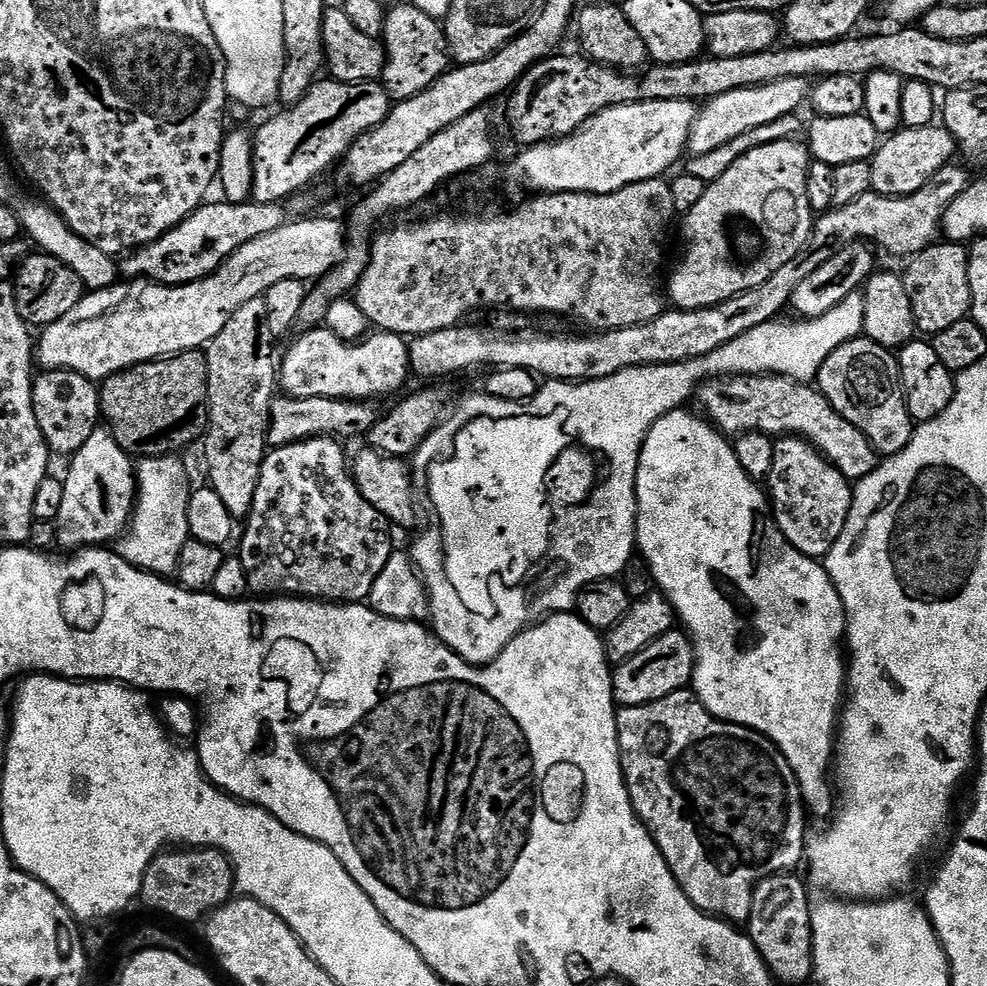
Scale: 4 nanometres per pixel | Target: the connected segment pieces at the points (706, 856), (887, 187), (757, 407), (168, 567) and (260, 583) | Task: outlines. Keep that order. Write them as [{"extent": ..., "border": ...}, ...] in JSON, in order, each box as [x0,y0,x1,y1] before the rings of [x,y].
[{"extent":[616,690,806,926],"border":[[[692,690],[675,692],[666,698],[658,698],[658,702],[650,702],[642,706],[621,707],[616,714],[616,729],[620,747],[620,764],[624,767],[624,781],[628,784],[632,808],[644,823],[644,827],[648,829],[648,833],[652,835],[652,841],[658,846],[662,858],[666,858],[674,878],[680,883],[690,902],[695,908],[701,908],[708,915],[726,920],[733,926],[747,925],[754,906],[754,892],[758,885],[771,876],[795,873],[796,867],[799,864],[803,865],[806,860],[806,839],[804,840],[806,805],[800,794],[800,783],[796,781],[794,770],[782,754],[780,747],[752,728],[743,728],[740,724],[728,724],[712,716]]]},{"extent":[872,123,957,196],"border":[[[931,123],[924,128],[901,127],[900,131],[891,133],[872,155],[872,191],[883,196],[914,194],[922,190],[922,186],[926,186],[926,182],[930,182],[938,170],[953,163],[957,152],[956,139],[943,126]]]},{"extent":[698,376,882,482],"border":[[[721,376],[704,381],[698,389],[698,400],[699,396],[699,411],[729,437],[735,438],[742,432],[765,432],[773,438],[799,436],[815,446],[849,482],[866,478],[866,474],[875,470],[882,459],[875,446],[866,438],[866,434],[862,434],[858,426],[846,422],[846,418],[842,418],[842,414],[838,414],[838,410],[830,406],[819,387],[811,383],[791,380],[789,376]]]},{"extent":[118,456,190,578],"border":[[[149,456],[141,459],[135,465],[134,471],[138,489],[136,502],[128,530],[118,541],[120,557],[126,563],[140,568],[143,572],[155,572],[156,575],[165,578],[171,577],[177,571],[188,532],[188,498],[190,495],[188,472],[178,461],[176,456]]]},{"extent":[238,436,394,604],"border":[[[314,436],[310,440],[303,440],[297,444],[272,448],[265,455],[262,462],[262,474],[258,478],[258,490],[254,490],[254,506],[243,525],[243,527],[245,526],[244,537],[241,538],[240,549],[238,549],[240,561],[246,570],[246,578],[253,593],[256,592],[264,598],[307,598],[342,604],[364,602],[371,597],[374,582],[378,578],[378,574],[382,574],[382,566],[386,566],[386,562],[391,558],[394,551],[392,536],[388,533],[390,522],[382,513],[374,510],[374,506],[370,506],[370,502],[366,502],[366,498],[362,498],[350,471],[349,453],[344,453],[343,447],[345,448],[345,445],[339,439],[331,436]]]}]

